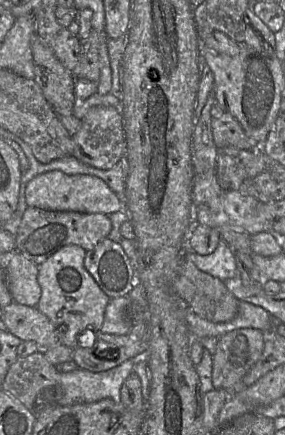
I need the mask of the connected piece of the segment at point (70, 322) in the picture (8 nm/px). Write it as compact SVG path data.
M78 245L65 246L42 263L38 272L38 283L42 289L42 295L36 307L55 325L60 335L60 343L73 350L91 340L92 336L85 334L82 336L80 345L79 337L83 332L101 330L105 311L111 300L85 268L85 255L86 250Z

